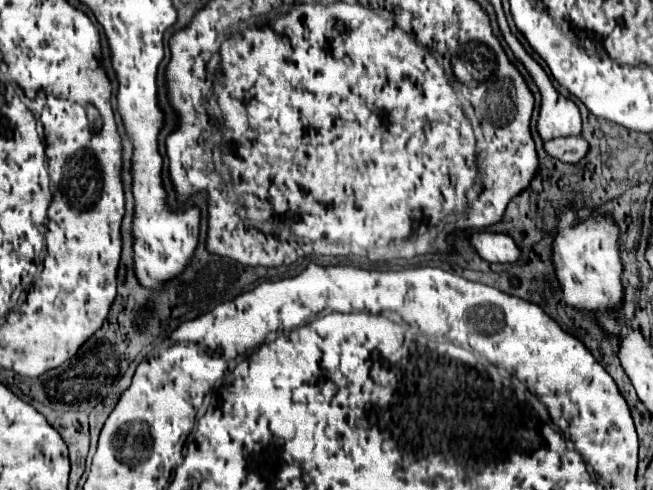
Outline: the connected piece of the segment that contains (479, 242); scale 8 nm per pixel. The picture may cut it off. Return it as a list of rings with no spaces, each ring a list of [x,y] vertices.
[[[476,232],[472,234],[472,246],[488,262],[516,262],[522,254],[520,246],[508,234]]]

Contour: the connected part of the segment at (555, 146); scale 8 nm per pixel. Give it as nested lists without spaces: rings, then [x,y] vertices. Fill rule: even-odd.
[[[570,136],[570,138],[554,138],[544,142],[544,150],[568,164],[576,164],[578,160],[582,160],[588,152],[588,142],[582,136]]]

